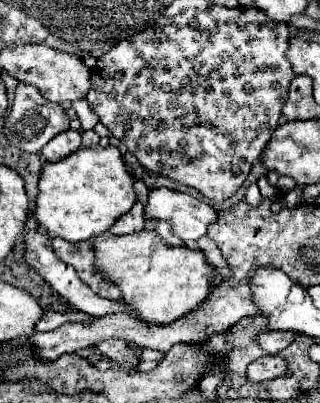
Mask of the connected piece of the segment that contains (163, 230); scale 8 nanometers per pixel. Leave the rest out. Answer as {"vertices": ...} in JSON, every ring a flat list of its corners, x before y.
{"vertices":[[159,222,155,229,160,236,171,246,181,246,183,242,173,234,171,226,167,222]]}

